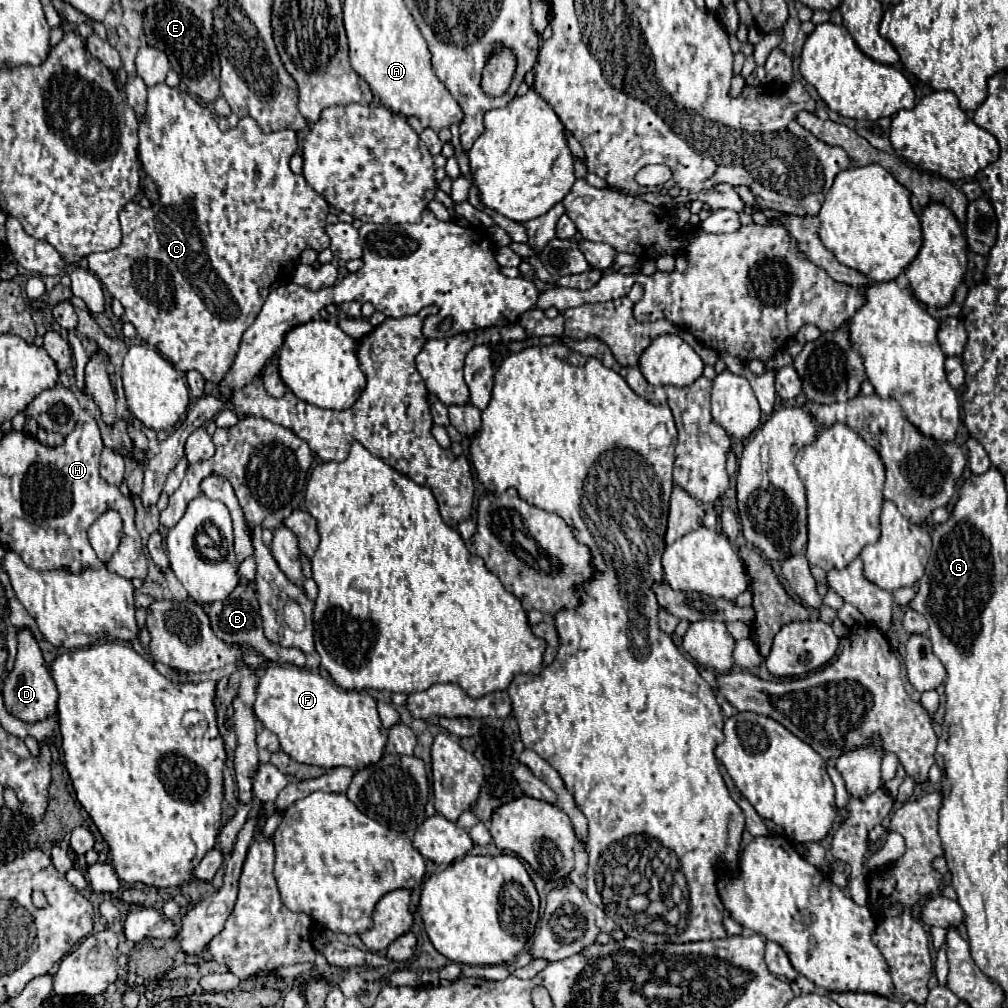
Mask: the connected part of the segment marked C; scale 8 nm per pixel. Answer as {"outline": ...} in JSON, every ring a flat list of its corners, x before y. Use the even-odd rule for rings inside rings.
{"outline":[[158,83,152,85,148,89,148,101,146,101,146,113,140,119,140,129,138,129,138,159,142,163,142,169,146,171,146,175,152,177,152,181,156,183,156,187,160,189,160,203,154,207,140,207,138,203,128,203,122,211,120,211,120,223,122,223,122,243,120,247,112,249,112,251,104,251,104,253,92,253,90,255,90,271,94,275,100,277,102,285,108,289,108,293,118,299,126,313,126,321,130,321,140,339,154,345,166,359,170,359,170,363,180,369,180,371,198,371,204,379,212,381,212,383,220,383,222,377,226,375,226,371,230,369,242,333,254,323,256,315,260,313,270,289,280,281,280,283,288,283,290,281,290,271,296,269,298,265,298,257,304,249,312,247,316,251,324,251,330,245,330,239,326,237,326,215,328,215,328,203,320,193,314,193,314,189,310,189,310,185,306,183,304,175,296,175,290,171,290,159,298,149,296,143,296,131,294,129,284,129,284,131,276,131,276,133,262,133,262,129,258,127,258,123,250,117,240,119,236,129,230,129,226,133,222,133,218,129,218,123,212,115,212,111,200,103,196,103,190,95,182,93,178,87,168,87,166,83]]}

